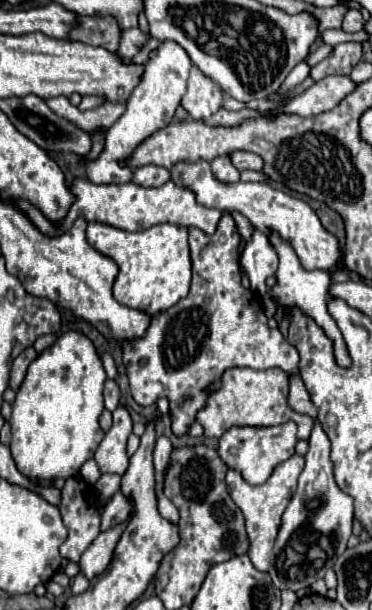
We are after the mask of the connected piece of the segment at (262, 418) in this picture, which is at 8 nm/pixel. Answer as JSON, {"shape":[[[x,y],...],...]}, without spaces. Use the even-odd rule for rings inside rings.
{"shape":[[[274,367],[264,371],[254,369],[228,369],[220,387],[210,395],[206,409],[198,411],[196,421],[202,423],[206,437],[222,437],[230,427],[272,427],[284,421],[294,421],[298,425],[298,439],[308,439],[314,427],[314,419],[300,415],[288,407],[288,375]]]}

